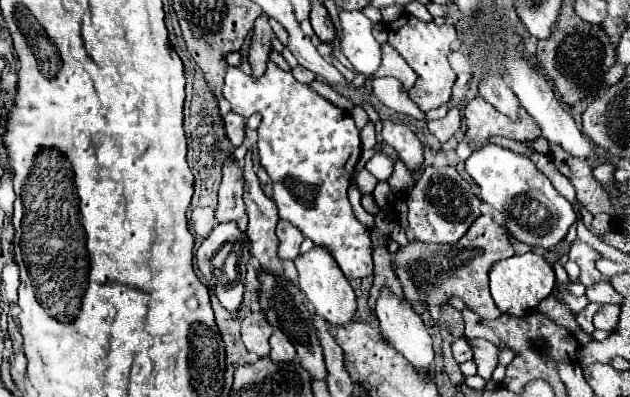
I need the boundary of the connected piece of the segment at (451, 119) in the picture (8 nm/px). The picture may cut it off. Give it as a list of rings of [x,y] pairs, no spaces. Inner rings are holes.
[[[451,107],[449,113],[443,117],[443,119],[437,119],[437,121],[429,121],[427,123],[429,131],[441,141],[449,141],[461,127],[461,113],[459,113],[459,107]]]

